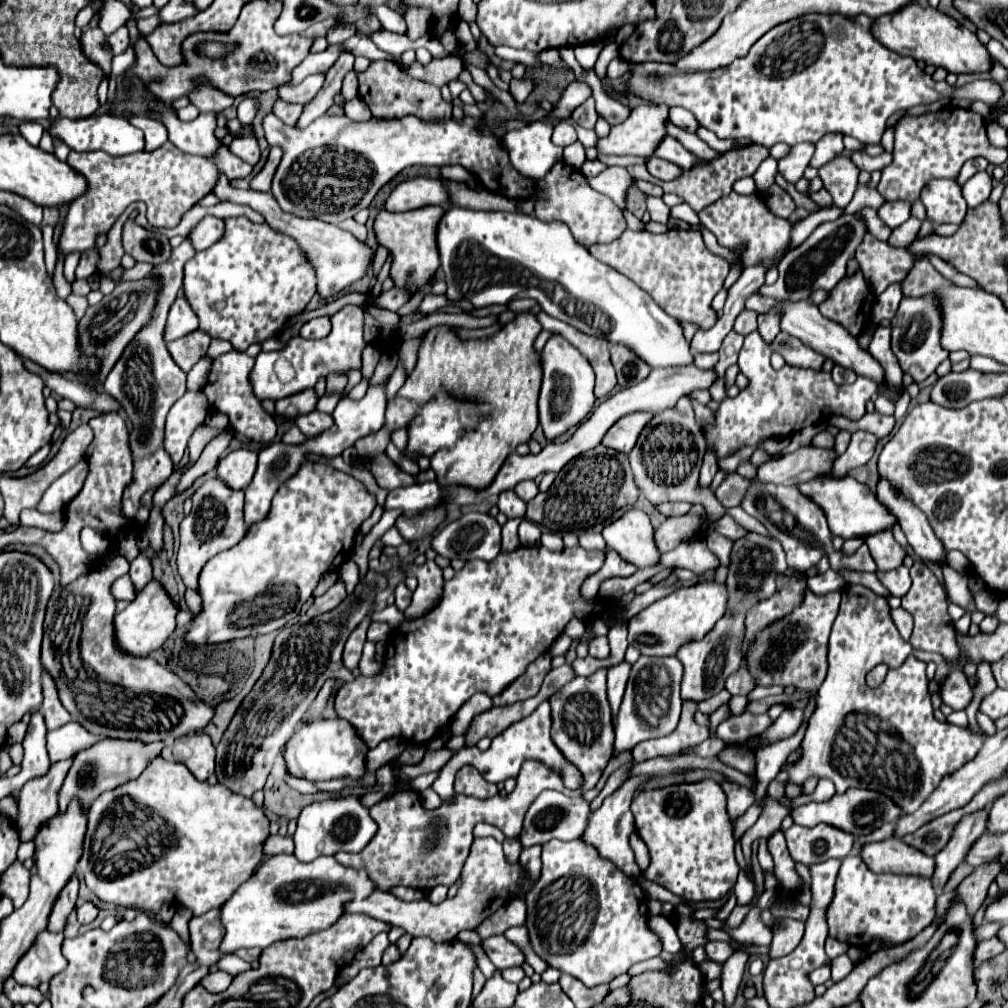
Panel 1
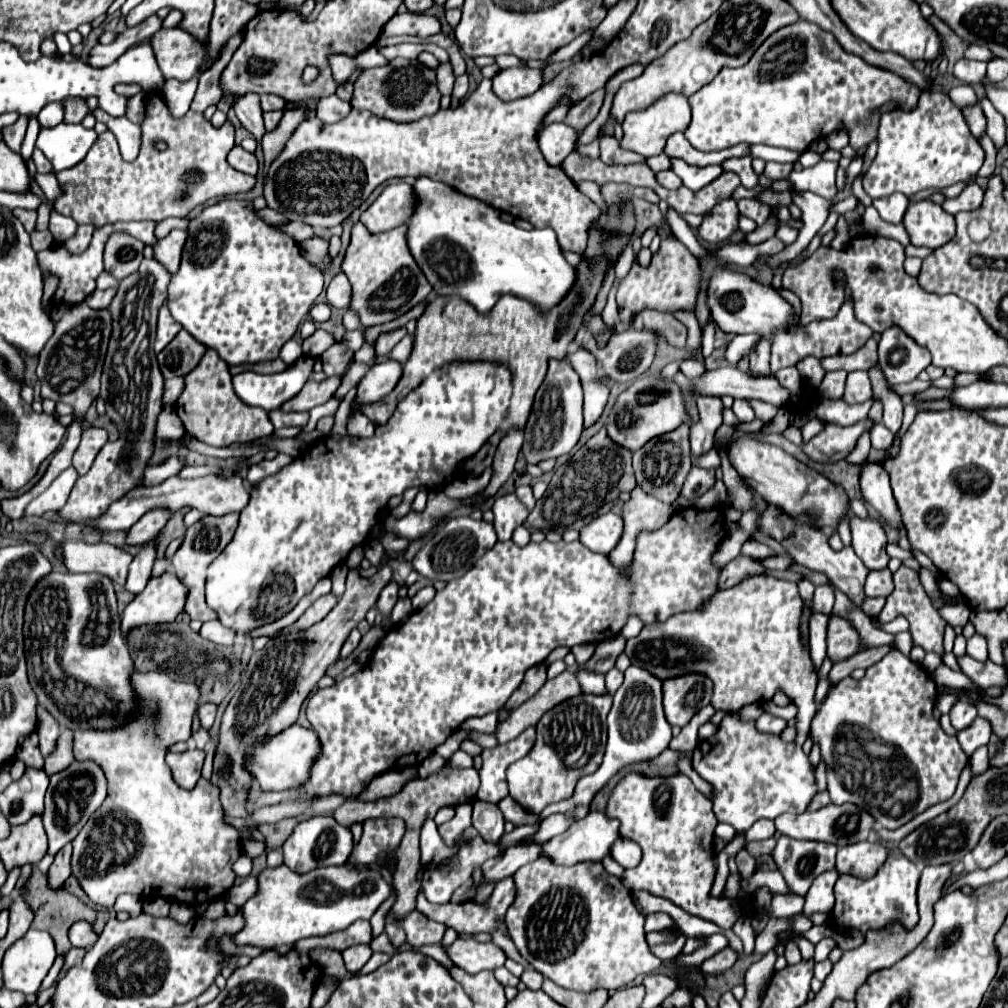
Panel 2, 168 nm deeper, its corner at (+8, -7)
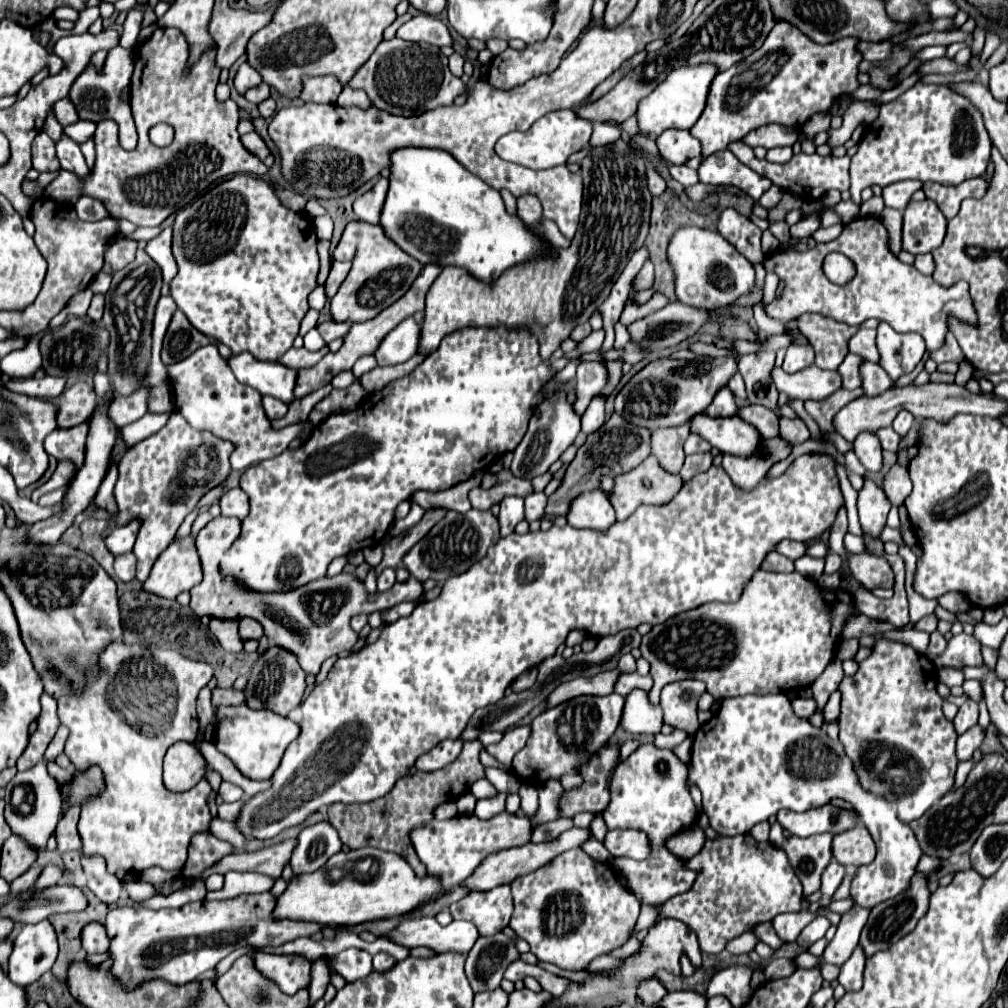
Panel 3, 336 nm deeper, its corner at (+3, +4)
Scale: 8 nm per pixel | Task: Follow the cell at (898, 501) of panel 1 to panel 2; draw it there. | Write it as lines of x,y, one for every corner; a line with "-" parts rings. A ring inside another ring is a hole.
865,462
859,480
863,498
875,508
881,518
885,518
893,528
897,528
901,524
901,512
895,504
887,470
877,462

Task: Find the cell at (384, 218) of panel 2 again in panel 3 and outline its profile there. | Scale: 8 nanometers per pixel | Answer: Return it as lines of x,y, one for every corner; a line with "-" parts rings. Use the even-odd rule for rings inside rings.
380,179
368,193
364,193
354,201
356,217
366,223
380,223
386,193
388,193
388,179

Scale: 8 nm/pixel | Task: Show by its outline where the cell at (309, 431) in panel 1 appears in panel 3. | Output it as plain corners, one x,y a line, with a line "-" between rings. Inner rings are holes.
262,397
264,411
268,413
268,419
280,419
288,413
288,403
276,399
276,397

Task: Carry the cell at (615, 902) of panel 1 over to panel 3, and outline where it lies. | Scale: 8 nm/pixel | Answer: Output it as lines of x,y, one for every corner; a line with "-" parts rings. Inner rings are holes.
572,849
552,859
548,865
520,875
512,881
512,897
514,897
514,915
510,919
510,927
528,941
530,951
540,959
558,965
564,971
586,971
592,959
612,953
622,947
634,931
636,919
640,915
640,901
636,895
620,883
618,873
608,865
594,861
582,849

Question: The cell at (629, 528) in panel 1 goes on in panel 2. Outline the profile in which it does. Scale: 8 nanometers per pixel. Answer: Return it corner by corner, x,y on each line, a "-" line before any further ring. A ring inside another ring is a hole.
607,512
607,514
597,516
589,524
585,524
579,530
579,540
583,546
587,546
593,552
609,554
615,548
615,544
619,542
621,532
623,532
621,516

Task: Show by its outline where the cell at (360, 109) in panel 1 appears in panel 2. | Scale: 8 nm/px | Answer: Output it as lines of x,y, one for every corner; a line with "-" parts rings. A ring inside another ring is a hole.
327,96
327,98
319,100
317,106
315,106
317,118
323,120
323,122
327,122
327,124
343,120
349,114
349,110
351,110
351,104
339,100
337,96

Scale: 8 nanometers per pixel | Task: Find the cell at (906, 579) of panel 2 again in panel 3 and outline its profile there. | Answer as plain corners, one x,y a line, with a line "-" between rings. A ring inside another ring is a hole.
866,537
866,545
870,547
870,551
874,555
882,555
888,559
888,563
896,575
894,595
892,595
892,599
878,599
872,595
872,591
868,591
868,587
858,585
858,589
854,591
854,605
860,613
864,613
872,619
888,621
896,627
906,625
908,623
908,603
906,603
906,591
904,591
904,559
900,555
886,555
882,541
872,541
870,537

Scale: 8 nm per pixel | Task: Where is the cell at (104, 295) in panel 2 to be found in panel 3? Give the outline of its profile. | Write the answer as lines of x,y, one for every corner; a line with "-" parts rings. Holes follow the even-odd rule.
96,293
92,303
90,303
90,309
88,309
88,317
92,317
94,321
100,321
102,319
102,311
104,311
104,295
102,293

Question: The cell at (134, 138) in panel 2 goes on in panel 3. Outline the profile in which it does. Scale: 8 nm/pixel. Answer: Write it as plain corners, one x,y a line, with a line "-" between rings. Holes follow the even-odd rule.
124,49
108,51
102,75
98,75
94,65
90,65
90,69
84,71
76,79
76,83
72,85
70,99
74,101
80,119
90,119
90,121
96,121
96,123
102,121
102,119
114,119
118,123
118,127
120,127
120,145
130,151
130,149
136,147
138,137
136,137
136,127
134,127
130,105
120,101
120,91
130,83
130,77
132,77
132,71
134,71
134,59
132,59
132,55
124,55
124,53
126,53

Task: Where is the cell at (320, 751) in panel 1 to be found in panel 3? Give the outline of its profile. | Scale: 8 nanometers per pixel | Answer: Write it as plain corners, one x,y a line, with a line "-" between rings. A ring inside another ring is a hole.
246,705
220,707
216,711
216,717
218,717
214,737
216,749
228,755
246,777
256,781
270,779
276,773
286,747
300,735
300,725
296,721
272,711
254,711
248,709

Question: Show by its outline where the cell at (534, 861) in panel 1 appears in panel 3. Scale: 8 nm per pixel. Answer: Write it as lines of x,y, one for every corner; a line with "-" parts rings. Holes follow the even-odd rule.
498,885
490,891
474,891
470,893
468,897
460,899
458,903
454,903
450,907
450,913
454,919
464,919
464,921
470,921
478,927
480,935
494,935
498,933
502,927
508,925
510,917
512,917
512,893
510,893
510,885

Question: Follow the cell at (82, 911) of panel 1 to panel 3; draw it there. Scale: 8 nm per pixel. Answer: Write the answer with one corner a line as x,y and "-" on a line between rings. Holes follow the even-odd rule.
92,921
84,925
80,939
82,939
82,947
86,953
106,953
108,951
108,937
106,937
102,923

